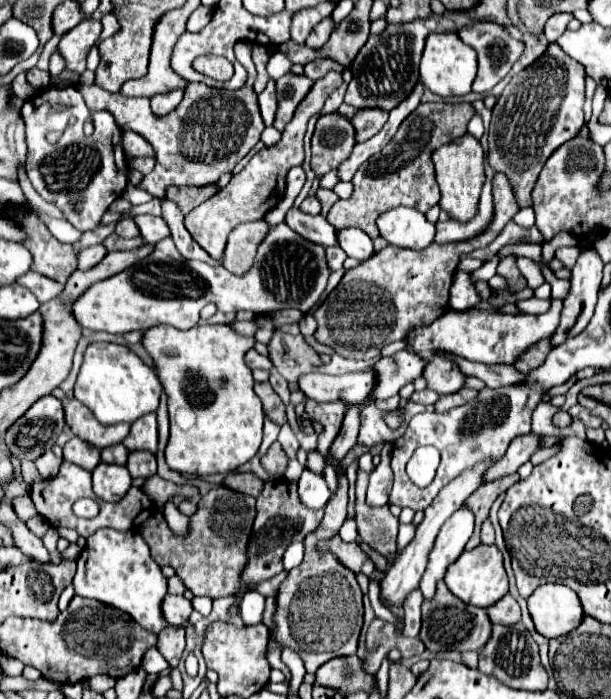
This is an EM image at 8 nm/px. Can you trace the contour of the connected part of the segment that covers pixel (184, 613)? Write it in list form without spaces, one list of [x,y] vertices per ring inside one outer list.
[[[165,595],[163,599],[163,617],[169,625],[187,625],[193,607],[183,595]]]

